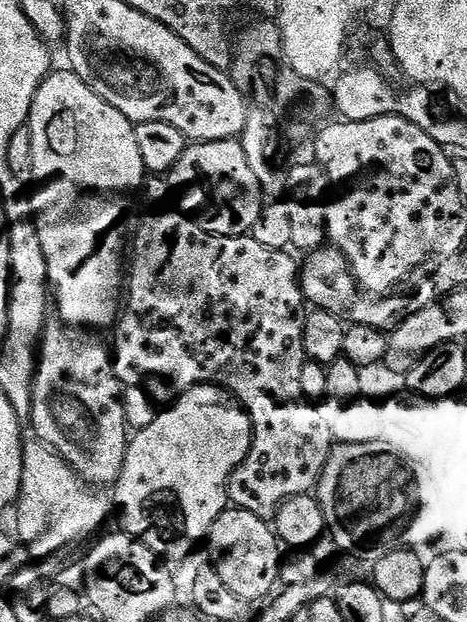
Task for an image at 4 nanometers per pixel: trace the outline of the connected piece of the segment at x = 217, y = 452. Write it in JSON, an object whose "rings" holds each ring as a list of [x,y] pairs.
{"rings":[[[196,384],[185,389],[186,392],[171,408],[166,408],[157,413],[150,423],[139,427],[133,435],[129,437],[126,445],[126,452],[122,455],[122,468],[119,469],[116,479],[113,481],[114,488],[114,504],[118,507],[118,520],[121,531],[127,532],[134,540],[140,541],[144,546],[148,546],[148,550],[165,554],[165,552],[174,552],[186,539],[198,540],[203,539],[204,529],[207,527],[208,521],[211,519],[212,513],[219,507],[218,499],[223,499],[226,490],[226,478],[232,467],[232,459],[230,460],[230,452],[234,452],[238,448],[238,443],[245,441],[248,436],[248,421],[246,411],[237,400],[231,398],[223,389],[216,384]]]}

